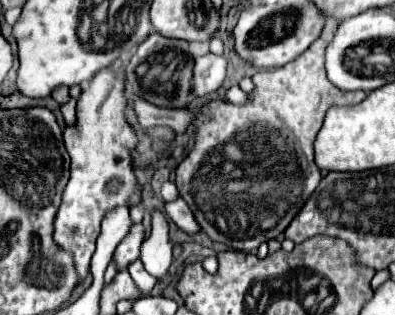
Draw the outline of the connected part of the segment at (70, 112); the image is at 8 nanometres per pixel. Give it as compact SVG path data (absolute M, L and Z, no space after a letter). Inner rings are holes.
M69 98L65 104L61 104L60 111L64 117L67 125L75 124L76 120L76 100L75 98Z

